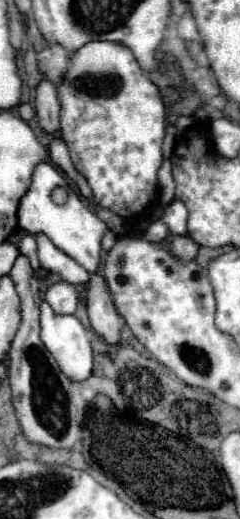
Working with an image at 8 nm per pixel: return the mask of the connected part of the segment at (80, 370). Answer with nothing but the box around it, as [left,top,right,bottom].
[40,301,94,381]

